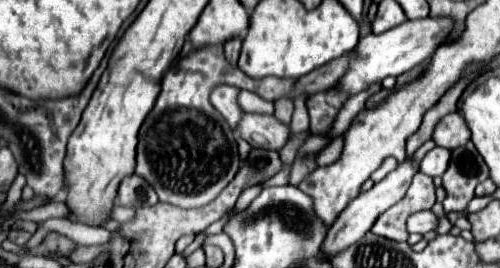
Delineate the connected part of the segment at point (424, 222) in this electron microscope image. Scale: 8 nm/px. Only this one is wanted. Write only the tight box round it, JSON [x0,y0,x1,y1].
[407,210,437,234]

